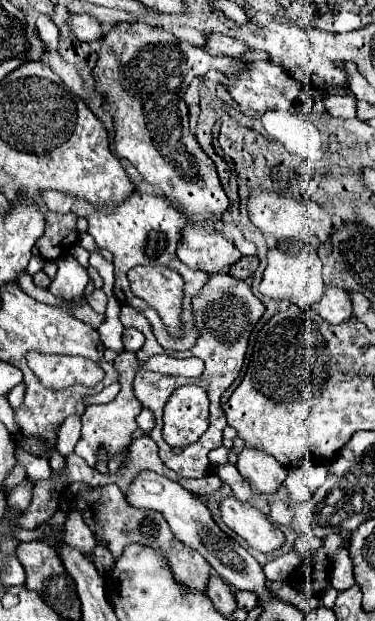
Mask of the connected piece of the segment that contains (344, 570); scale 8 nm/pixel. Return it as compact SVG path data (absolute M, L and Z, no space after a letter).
M347 543L345 547L341 547L341 553L337 553L335 557L337 561L333 563L333 571L331 571L331 587L341 593L349 587L355 585L355 579L353 579L353 563L351 563L351 557L347 553Z

